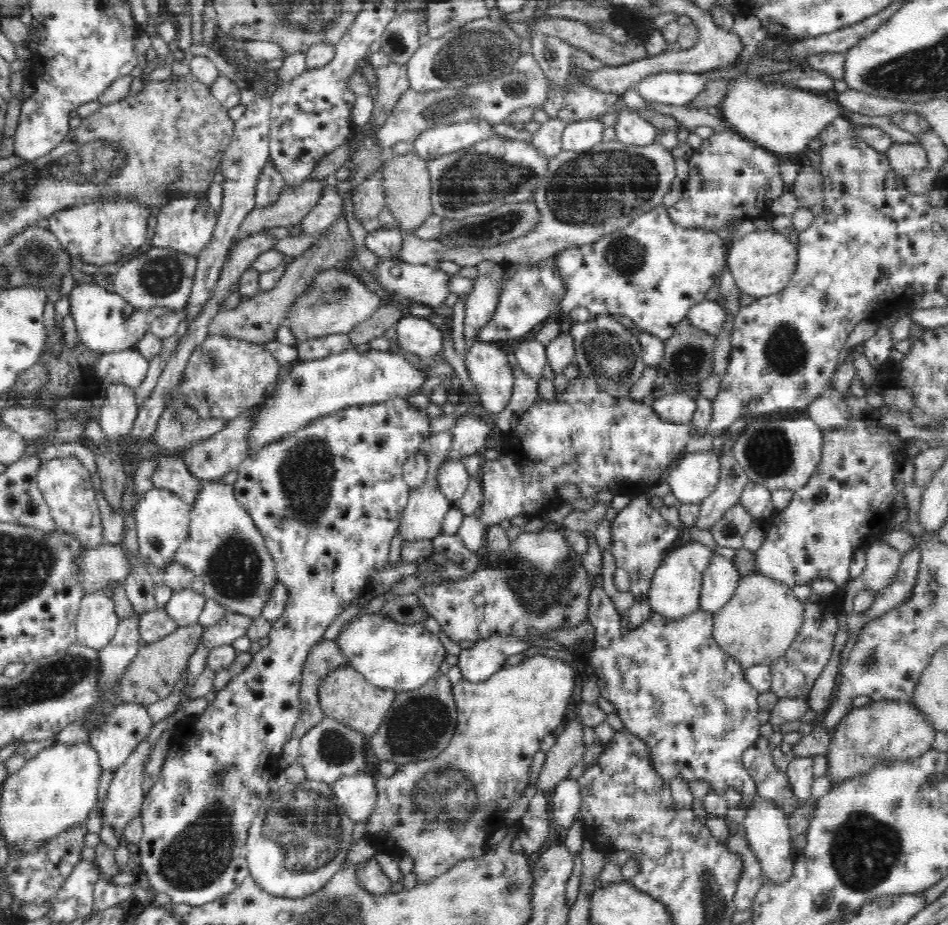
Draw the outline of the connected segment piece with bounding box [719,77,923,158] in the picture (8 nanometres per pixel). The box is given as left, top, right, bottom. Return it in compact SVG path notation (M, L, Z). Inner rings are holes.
M738 79L731 84L731 91L725 96L719 106L729 126L737 131L746 141L752 142L772 154L780 154L786 158L804 156L814 140L820 139L822 132L838 118L845 115L851 123L861 126L880 128L890 136L893 143L923 146L917 137L896 128L890 116L864 116L856 114L830 101L826 96L816 95L811 91L791 89L786 87L764 87L758 79Z

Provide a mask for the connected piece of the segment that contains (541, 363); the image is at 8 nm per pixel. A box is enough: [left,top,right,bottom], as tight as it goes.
[514,339,547,382]

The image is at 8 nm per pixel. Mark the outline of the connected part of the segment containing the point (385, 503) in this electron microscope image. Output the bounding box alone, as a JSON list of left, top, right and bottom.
[137,397,432,906]

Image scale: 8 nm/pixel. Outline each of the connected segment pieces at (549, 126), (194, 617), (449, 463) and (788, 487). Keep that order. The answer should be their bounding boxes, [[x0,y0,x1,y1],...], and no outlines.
[[529,118,566,161],[163,590,205,628],[436,459,470,505],[732,414,825,493]]

